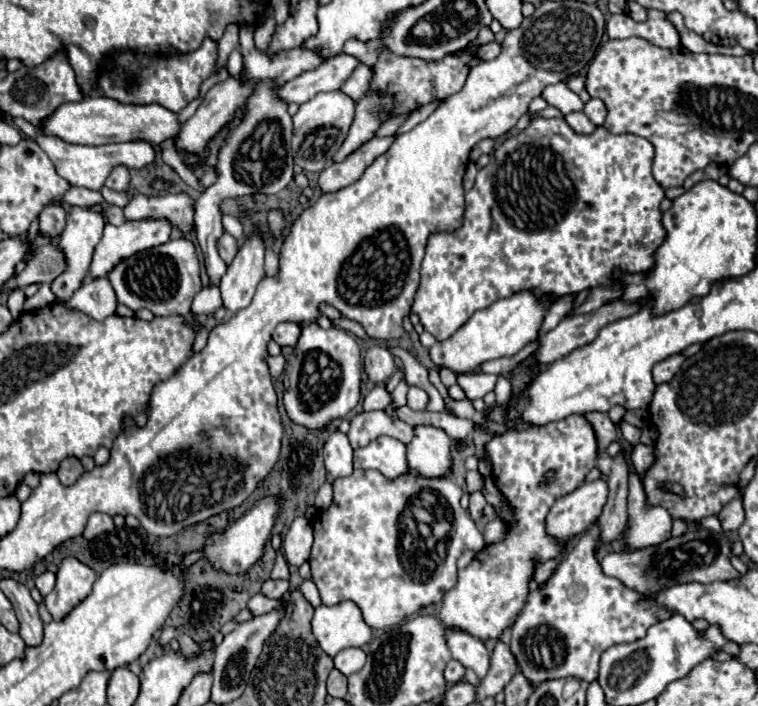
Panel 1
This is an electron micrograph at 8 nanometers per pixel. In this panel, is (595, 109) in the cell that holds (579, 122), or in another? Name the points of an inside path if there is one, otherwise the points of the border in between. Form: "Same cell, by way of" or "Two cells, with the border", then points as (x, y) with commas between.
Two cells, with the border (583, 111), (588, 116), (588, 119), (590, 119), (590, 121), (592, 121), (592, 123), (594, 123), (594, 125), (597, 126)

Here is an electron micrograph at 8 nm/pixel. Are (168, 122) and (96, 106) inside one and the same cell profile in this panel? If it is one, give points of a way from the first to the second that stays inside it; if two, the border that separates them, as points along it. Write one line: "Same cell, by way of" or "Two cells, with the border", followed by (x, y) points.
Same cell, by way of (132, 116)

